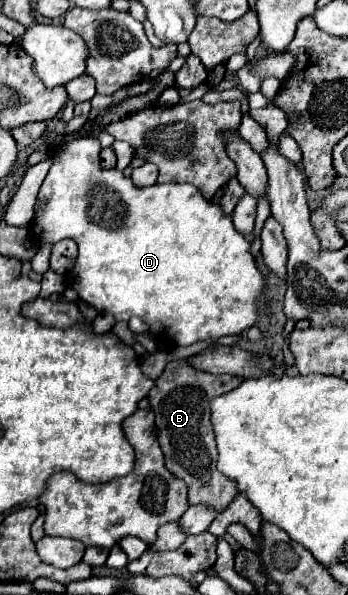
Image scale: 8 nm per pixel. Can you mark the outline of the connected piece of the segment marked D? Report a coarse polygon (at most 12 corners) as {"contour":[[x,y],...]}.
{"contour":[[95,136],[35,240],[79,298],[189,346],[257,322],[251,242],[191,184],[137,188]]}

